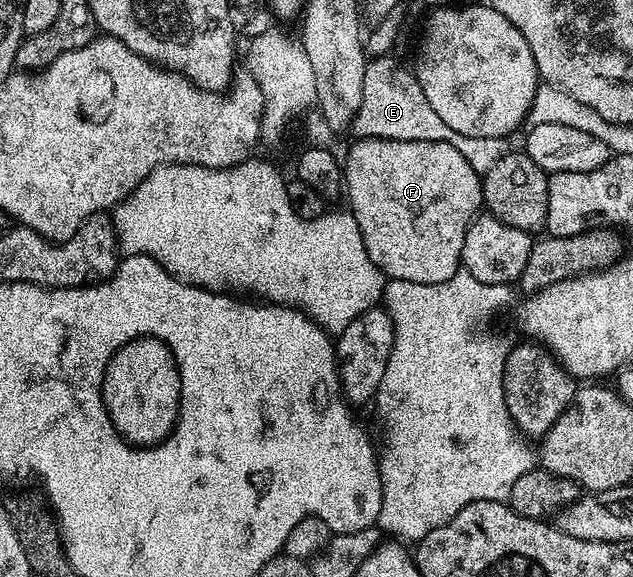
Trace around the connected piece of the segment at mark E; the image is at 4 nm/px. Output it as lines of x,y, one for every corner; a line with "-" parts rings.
394,56
373,57
367,61
364,73
364,87
361,94
361,105
353,118
350,132
356,138
380,137
381,139
397,139
398,141
420,141
421,143
437,143
447,141
465,159
469,159
469,167
473,171
484,174
507,153
512,152
512,142
506,137
493,139
477,139
469,135
461,135
441,123
437,111
433,111
429,99
425,99
425,91
421,91
421,83
410,68
398,65

